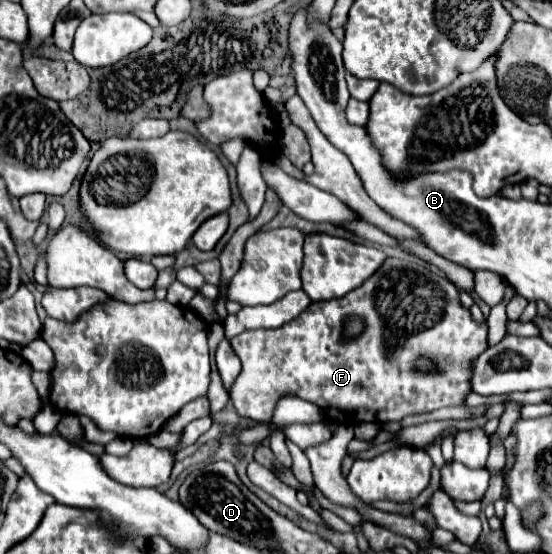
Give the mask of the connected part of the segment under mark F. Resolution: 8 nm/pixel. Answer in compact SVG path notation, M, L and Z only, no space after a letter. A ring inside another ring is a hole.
M387 258L381 264L381 268L371 278L367 278L359 288L351 290L343 298L313 302L309 306L309 310L305 310L305 314L299 314L293 322L287 322L281 328L275 328L275 330L261 330L261 328L259 330L247 330L247 332L235 336L231 340L231 346L233 346L235 354L241 358L241 362L243 362L241 376L235 380L235 384L231 388L235 410L243 418L257 420L257 422L271 422L273 410L275 410L275 402L279 402L285 394L291 394L291 396L299 396L301 400L307 400L311 404L317 404L325 412L325 416L329 420L339 422L339 424L345 424L345 422L351 422L351 424L361 424L361 422L387 424L387 422L399 422L399 420L403 420L409 414L433 412L433 410L445 408L445 406L465 406L465 398L467 398L467 394L471 394L471 390L469 390L469 362L473 362L473 358L477 358L477 354L483 354L483 350L487 348L487 326L485 324L475 324L471 320L469 310L465 310L461 306L461 302L459 302L459 290L453 286L453 282L449 282L445 278L445 274L441 274L441 270L437 270L435 266L431 268L429 264L425 264L425 262L417 260L417 258L403 258L403 260ZM349 318L359 318L365 324L363 332L353 336L353 338L345 336L345 322ZM421 358L429 358L437 366L437 370L419 370L419 360Z

